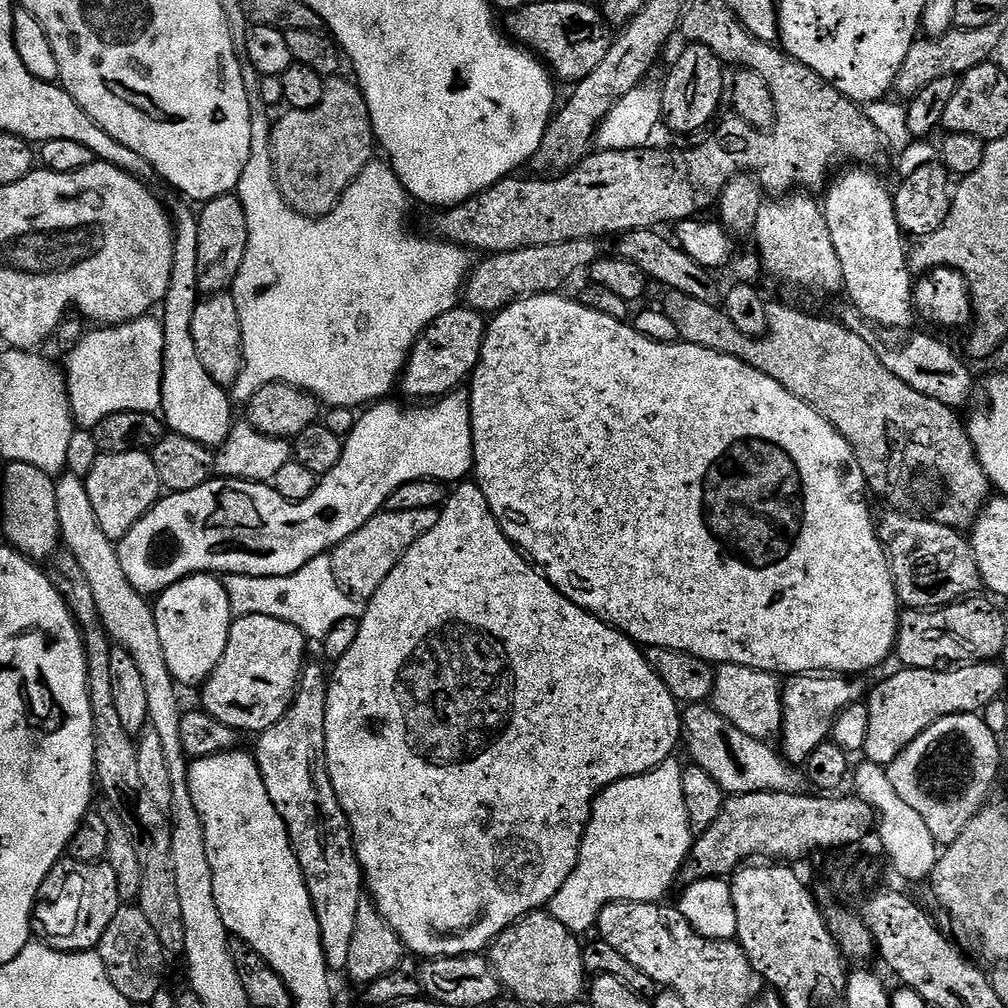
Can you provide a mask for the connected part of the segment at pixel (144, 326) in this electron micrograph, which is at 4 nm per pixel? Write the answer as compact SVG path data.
M149 314L127 324L100 326L84 336L72 348L66 363L68 397L72 419L81 429L91 430L102 418L119 412L156 412L162 398L162 366L164 365L164 335L159 319Z

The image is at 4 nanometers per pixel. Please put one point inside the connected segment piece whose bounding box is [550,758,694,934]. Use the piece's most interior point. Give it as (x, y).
(638, 839)

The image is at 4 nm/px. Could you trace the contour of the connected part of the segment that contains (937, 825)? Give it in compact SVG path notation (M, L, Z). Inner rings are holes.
M963 712L934 722L894 762L887 765L894 790L918 814L922 814L937 845L947 846L966 830L974 818L989 803L996 775L1000 772L1000 744L997 733L986 726L983 715Z

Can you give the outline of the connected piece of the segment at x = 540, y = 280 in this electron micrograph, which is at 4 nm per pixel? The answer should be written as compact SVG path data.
M575 240L562 242L554 246L534 246L513 252L498 252L488 254L484 260L475 265L468 274L463 295L466 297L467 307L475 312L495 314L501 312L509 304L525 300L531 296L546 296L556 294L571 276L576 276L580 271L591 269L592 263L601 259L601 241Z

